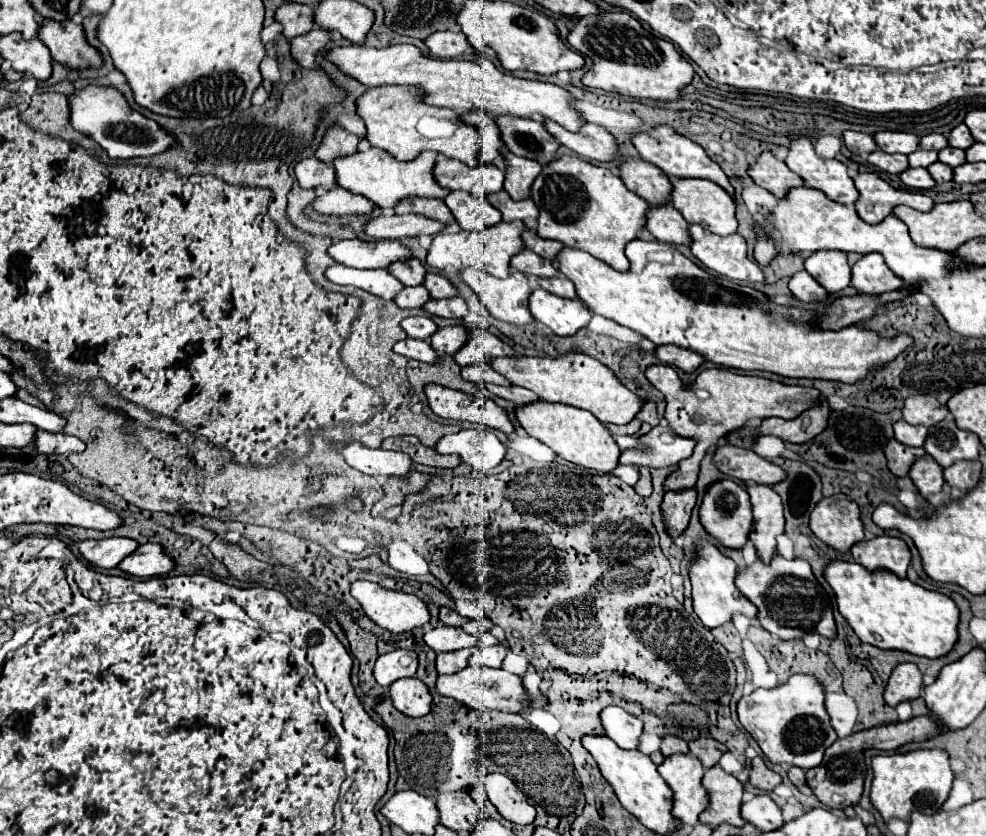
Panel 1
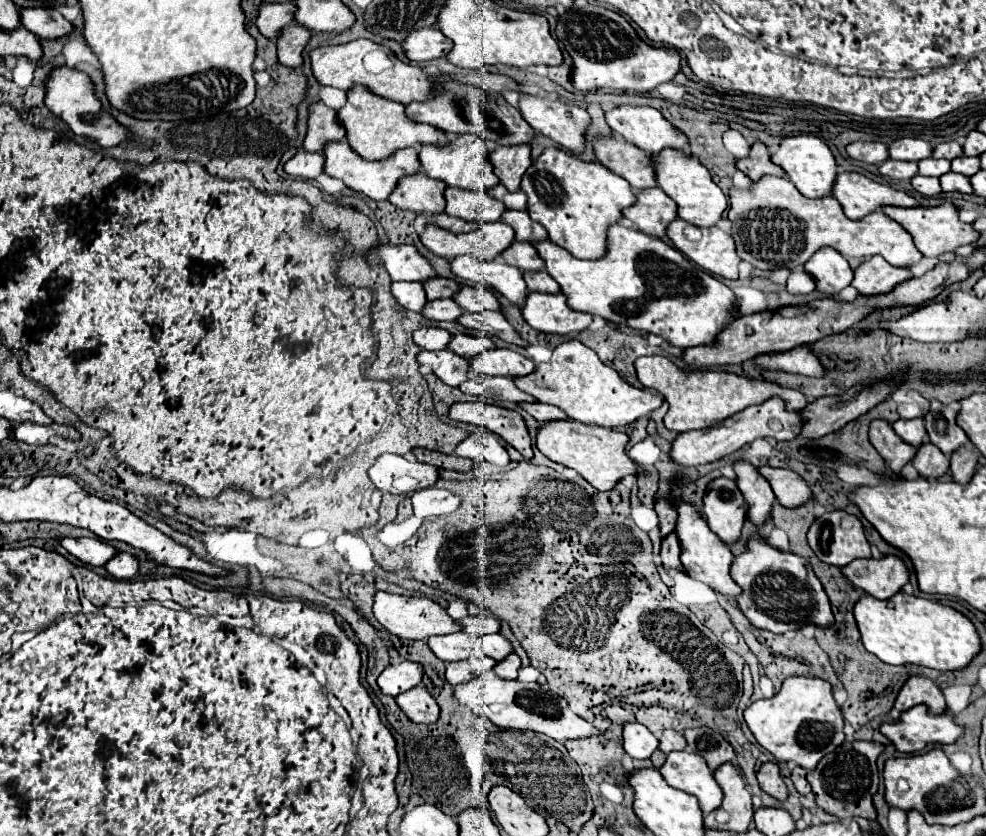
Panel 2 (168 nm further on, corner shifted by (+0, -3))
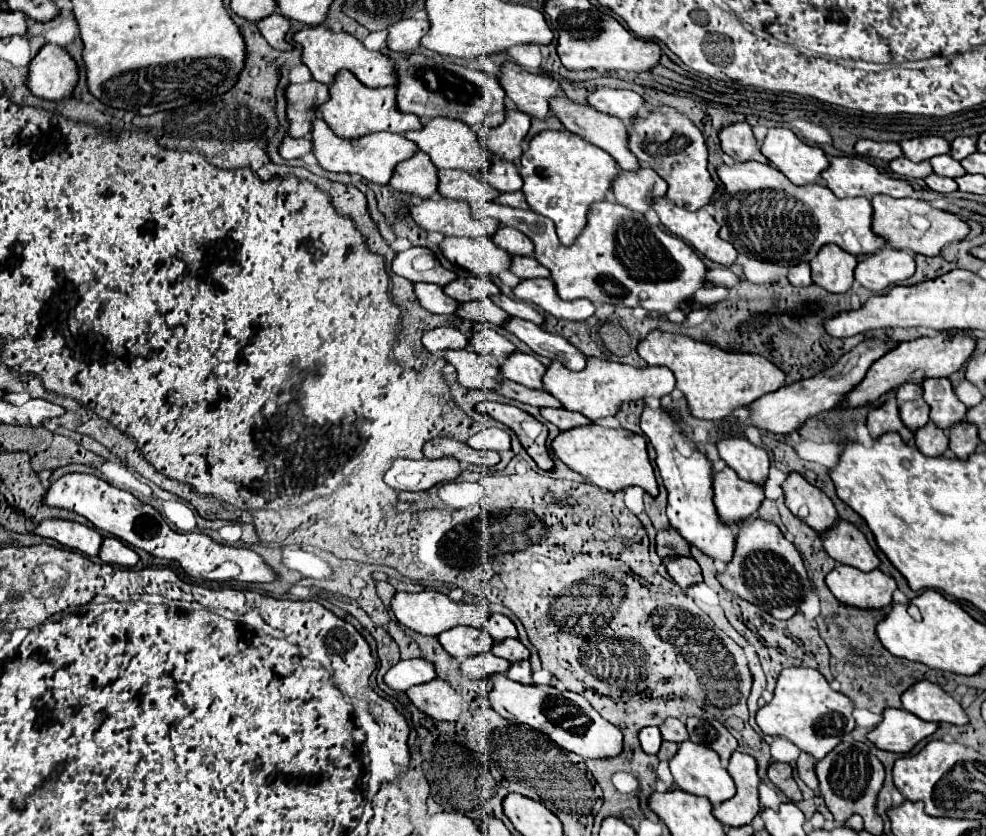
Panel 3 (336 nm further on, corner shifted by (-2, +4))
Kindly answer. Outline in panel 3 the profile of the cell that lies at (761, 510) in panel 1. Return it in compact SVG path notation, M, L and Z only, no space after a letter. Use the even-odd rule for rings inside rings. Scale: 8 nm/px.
M725 437L717 443L721 459L745 481L765 485L769 475L769 455L765 449L755 447L745 437Z

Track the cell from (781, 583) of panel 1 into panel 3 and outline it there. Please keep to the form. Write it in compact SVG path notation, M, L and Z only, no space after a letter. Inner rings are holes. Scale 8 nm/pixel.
M749 519L739 525L733 559L717 579L725 591L765 609L775 619L791 619L803 599L813 593L811 577L797 547L783 537L775 523L763 519Z

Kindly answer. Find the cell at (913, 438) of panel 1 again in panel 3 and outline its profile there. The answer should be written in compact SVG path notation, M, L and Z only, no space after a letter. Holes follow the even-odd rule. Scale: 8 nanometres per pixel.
M923 399L907 401L899 407L899 415L901 415L901 421L907 425L907 429L915 431L929 423L929 405L925 405Z

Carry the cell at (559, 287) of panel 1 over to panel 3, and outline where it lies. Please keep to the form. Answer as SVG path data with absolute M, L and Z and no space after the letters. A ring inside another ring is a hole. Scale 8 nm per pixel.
M513 257L513 269L519 279L533 279L533 277L551 277L547 267L541 267L535 257Z

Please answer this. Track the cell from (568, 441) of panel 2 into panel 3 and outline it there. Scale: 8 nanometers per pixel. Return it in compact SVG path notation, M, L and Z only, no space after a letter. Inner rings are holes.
M589 423L585 427L573 427L567 431L561 431L553 441L551 449L557 459L561 459L567 467L581 473L587 481L593 485L605 489L605 491L621 491L629 485L643 487L649 495L657 495L657 481L653 467L649 463L645 437L627 431L623 427L611 429L597 423Z

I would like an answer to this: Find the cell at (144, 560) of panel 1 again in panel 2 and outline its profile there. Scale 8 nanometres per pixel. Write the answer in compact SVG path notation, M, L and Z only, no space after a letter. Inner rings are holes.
M117 552L107 564L105 564L107 572L113 576L113 578L119 578L119 580L129 580L137 574L139 570L139 564L137 564L137 558L131 556L131 554L125 554L125 552Z

